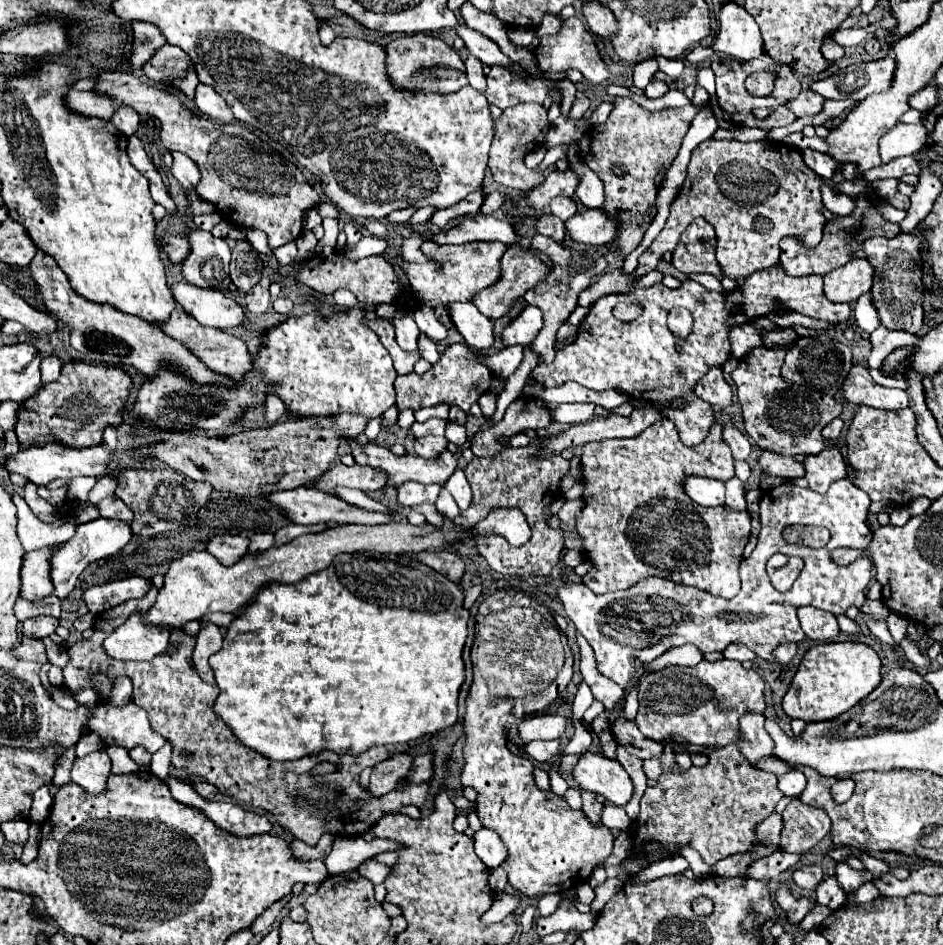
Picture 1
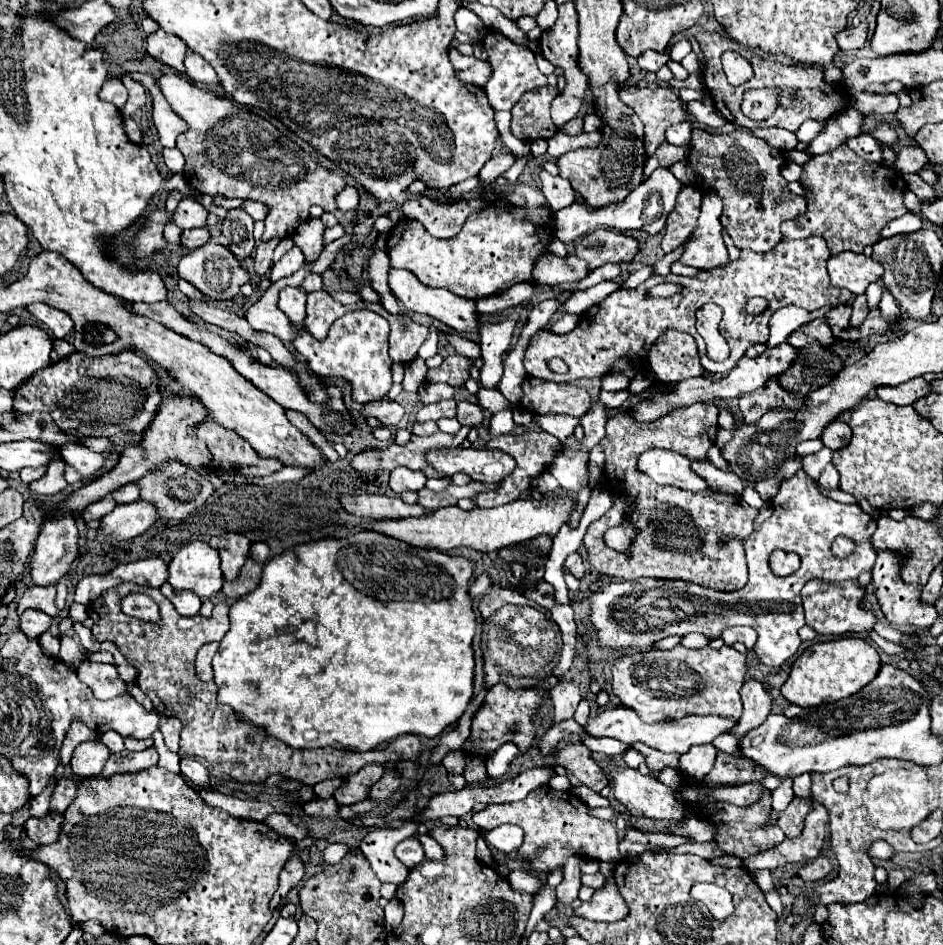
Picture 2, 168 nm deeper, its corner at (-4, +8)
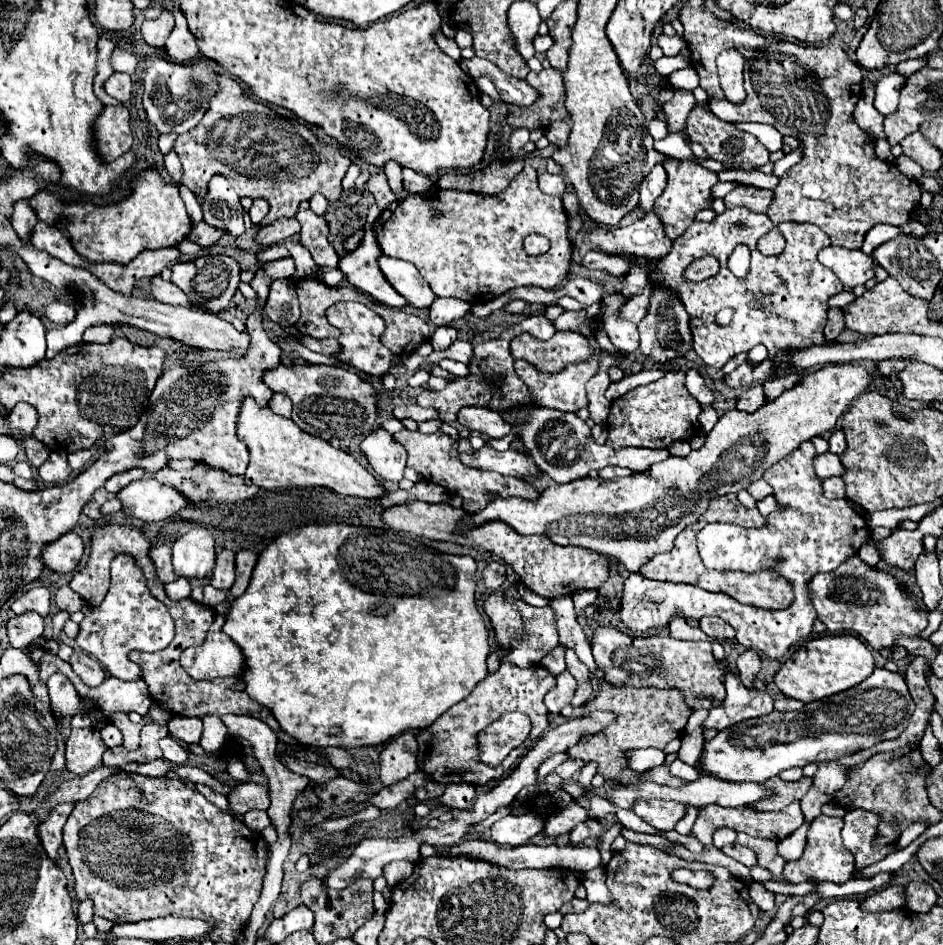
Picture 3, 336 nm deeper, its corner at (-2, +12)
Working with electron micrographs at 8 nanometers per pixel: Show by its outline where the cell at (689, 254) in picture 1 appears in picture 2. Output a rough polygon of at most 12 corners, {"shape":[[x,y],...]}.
{"shape":[[685,186],[667,216],[661,248],[675,250],[695,230],[701,192]]}

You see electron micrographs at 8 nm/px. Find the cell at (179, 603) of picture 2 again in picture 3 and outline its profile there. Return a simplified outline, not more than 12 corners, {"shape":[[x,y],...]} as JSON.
{"shape":[[185,578],[165,584],[169,598],[181,600],[191,594]]}

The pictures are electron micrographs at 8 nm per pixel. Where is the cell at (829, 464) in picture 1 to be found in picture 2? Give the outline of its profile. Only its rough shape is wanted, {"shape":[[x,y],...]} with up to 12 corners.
{"shape":[[833,464],[825,468],[819,484],[825,490],[839,488],[839,472]]}

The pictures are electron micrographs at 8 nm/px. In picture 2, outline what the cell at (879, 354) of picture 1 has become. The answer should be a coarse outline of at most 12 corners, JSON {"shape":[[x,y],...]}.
{"shape":[[885,286],[879,302],[881,316],[895,320],[899,306]]}

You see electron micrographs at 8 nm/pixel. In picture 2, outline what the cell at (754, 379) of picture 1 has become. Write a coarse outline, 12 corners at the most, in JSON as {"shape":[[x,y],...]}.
{"shape":[[769,380],[739,398],[745,422],[755,424],[769,408],[797,408],[793,398]]}

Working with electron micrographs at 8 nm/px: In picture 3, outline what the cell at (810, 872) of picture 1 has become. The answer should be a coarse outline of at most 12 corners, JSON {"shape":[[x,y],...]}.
{"shape":[[815,818],[803,856],[787,862],[793,884],[847,882],[855,856],[843,846],[843,818]]}

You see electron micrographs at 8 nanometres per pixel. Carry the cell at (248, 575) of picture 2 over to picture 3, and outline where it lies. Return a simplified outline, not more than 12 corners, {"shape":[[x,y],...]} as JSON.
{"shape":[[203,588],[203,604],[215,608],[227,600],[229,590]]}

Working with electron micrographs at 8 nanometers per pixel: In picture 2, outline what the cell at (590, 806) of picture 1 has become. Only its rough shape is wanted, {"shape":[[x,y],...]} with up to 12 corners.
{"shape":[[581,744],[555,752],[555,764],[581,784],[599,792],[607,786],[605,772],[593,752]]}

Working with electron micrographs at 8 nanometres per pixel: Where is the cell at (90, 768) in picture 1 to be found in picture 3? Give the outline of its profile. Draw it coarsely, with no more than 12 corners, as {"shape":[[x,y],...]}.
{"shape":[[97,728],[71,730],[67,770],[85,776],[107,750]]}

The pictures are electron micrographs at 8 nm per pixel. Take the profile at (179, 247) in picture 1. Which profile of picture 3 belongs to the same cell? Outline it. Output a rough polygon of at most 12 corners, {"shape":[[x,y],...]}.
{"shape":[[207,222],[191,228],[187,240],[213,246],[225,232]]}

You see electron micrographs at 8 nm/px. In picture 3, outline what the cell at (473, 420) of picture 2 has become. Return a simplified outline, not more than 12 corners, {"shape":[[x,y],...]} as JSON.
{"shape":[[461,408],[457,422],[489,438],[511,430],[491,408]]}

